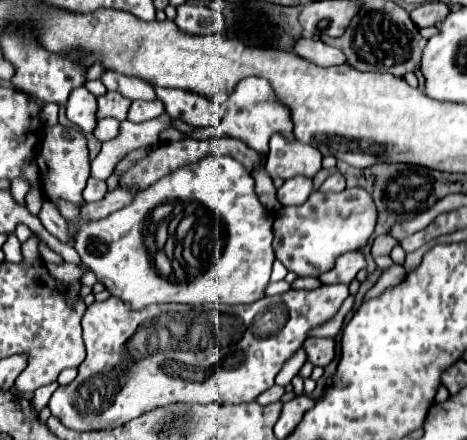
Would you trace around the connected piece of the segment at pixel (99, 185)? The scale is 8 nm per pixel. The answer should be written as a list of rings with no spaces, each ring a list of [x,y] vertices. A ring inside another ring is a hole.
[[[89,178],[87,180],[87,188],[83,190],[85,202],[97,202],[105,194],[107,194],[107,182],[105,180],[97,180],[97,178]]]

